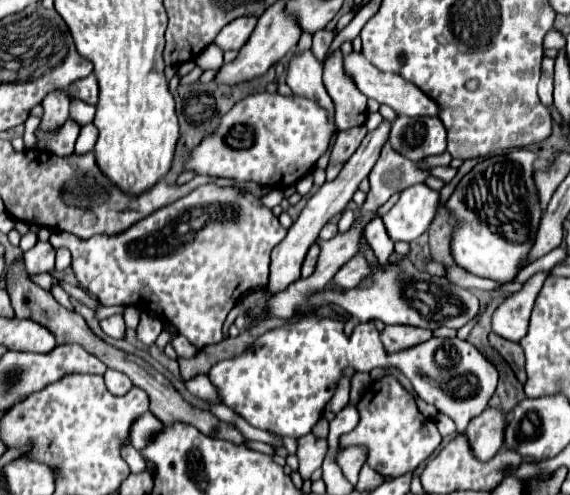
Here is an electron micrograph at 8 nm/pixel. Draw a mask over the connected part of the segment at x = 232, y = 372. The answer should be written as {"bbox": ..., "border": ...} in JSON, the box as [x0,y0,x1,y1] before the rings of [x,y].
{"bbox":[209,314,349,438],"border":[[[315,314],[303,316],[293,324],[285,324],[281,328],[261,334],[239,356],[217,362],[209,370],[209,380],[217,390],[217,398],[227,408],[231,408],[237,416],[241,416],[245,422],[249,422],[253,428],[261,428],[261,430],[273,432],[277,436],[301,438],[313,430],[313,426],[321,418],[327,402],[331,400],[339,378],[343,378],[343,370],[347,368],[347,358],[345,358],[347,342],[349,342],[349,338],[343,332],[341,320],[319,318]]]}

